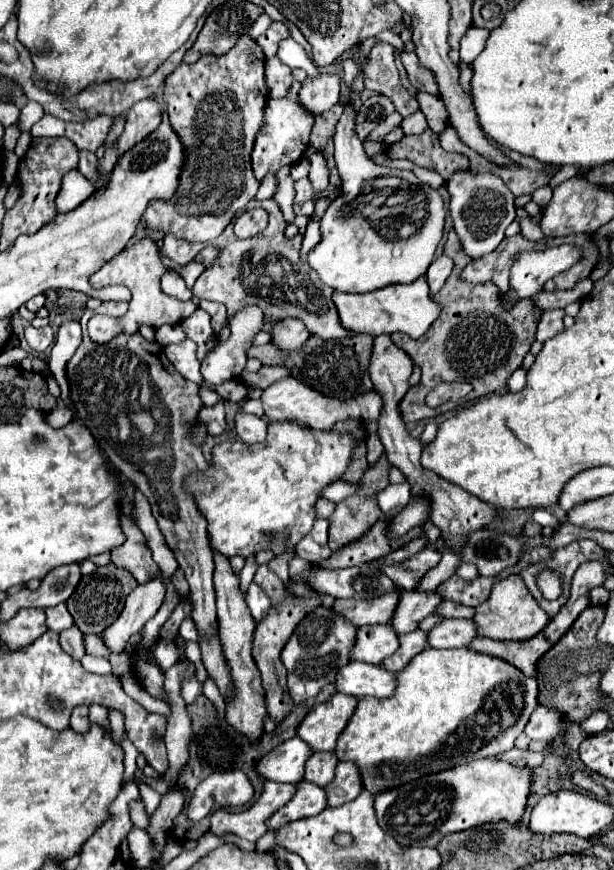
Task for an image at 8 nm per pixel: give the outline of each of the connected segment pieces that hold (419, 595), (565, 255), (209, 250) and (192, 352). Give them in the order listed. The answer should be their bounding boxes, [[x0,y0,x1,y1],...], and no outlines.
[[389,590,443,634],[503,244,581,306],[195,246,219,268],[165,340,203,384]]

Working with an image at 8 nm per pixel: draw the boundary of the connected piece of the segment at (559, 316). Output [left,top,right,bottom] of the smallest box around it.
[535,310,565,342]

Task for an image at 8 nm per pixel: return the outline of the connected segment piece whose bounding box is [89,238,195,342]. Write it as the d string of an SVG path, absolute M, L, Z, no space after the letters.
M143 238L139 242L135 242L133 246L125 248L123 252L119 252L109 264L105 264L105 268L101 268L101 272L91 276L91 286L93 288L103 288L103 286L111 286L111 284L123 284L131 290L131 302L129 302L129 312L121 318L111 318L111 316L99 316L95 314L89 320L89 336L93 342L107 342L111 340L111 336L117 336L119 332L137 332L139 326L149 324L151 328L161 328L163 324L177 324L183 322L185 318L189 318L195 312L195 304L193 302L179 302L171 296L167 296L161 290L161 276L169 272L169 268L161 262L159 258L159 250L157 244L151 238Z

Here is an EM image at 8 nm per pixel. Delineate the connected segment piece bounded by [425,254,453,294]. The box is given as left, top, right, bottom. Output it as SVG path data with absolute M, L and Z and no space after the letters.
M439 256L431 266L429 266L429 270L427 270L427 284L429 284L429 290L431 290L431 294L435 294L437 290L441 290L443 288L443 284L445 284L445 280L449 278L449 274L451 274L451 268L453 268L453 260L449 260L449 256Z

